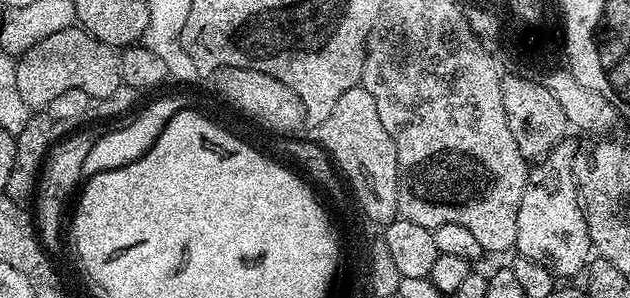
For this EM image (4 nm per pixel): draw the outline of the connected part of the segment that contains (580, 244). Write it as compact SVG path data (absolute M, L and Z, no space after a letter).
M561 142L548 153L547 156L535 161L531 165L530 171L528 173L528 181L526 186L522 190L520 195L520 205L518 206L518 234L516 235L516 246L515 251L519 253L521 257L525 260L531 260L535 264L540 264L542 267L548 268L549 272L556 278L561 278L561 276L572 276L576 271L583 269L585 265L589 263L590 255L593 251L593 246L591 240L588 239L588 227L586 226L586 218L584 217L584 209L580 202L580 189L578 187L578 172L577 169L572 169L572 163L576 160L576 148L569 142Z

